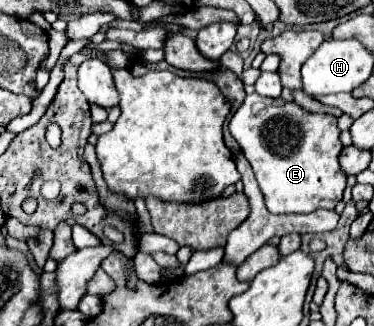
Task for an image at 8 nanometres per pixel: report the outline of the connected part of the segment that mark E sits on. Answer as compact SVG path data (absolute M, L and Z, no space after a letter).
M249 94L233 114L229 132L251 162L271 214L307 214L319 208L333 210L343 198L347 176L339 168L343 144L335 116L307 112L283 98Z

